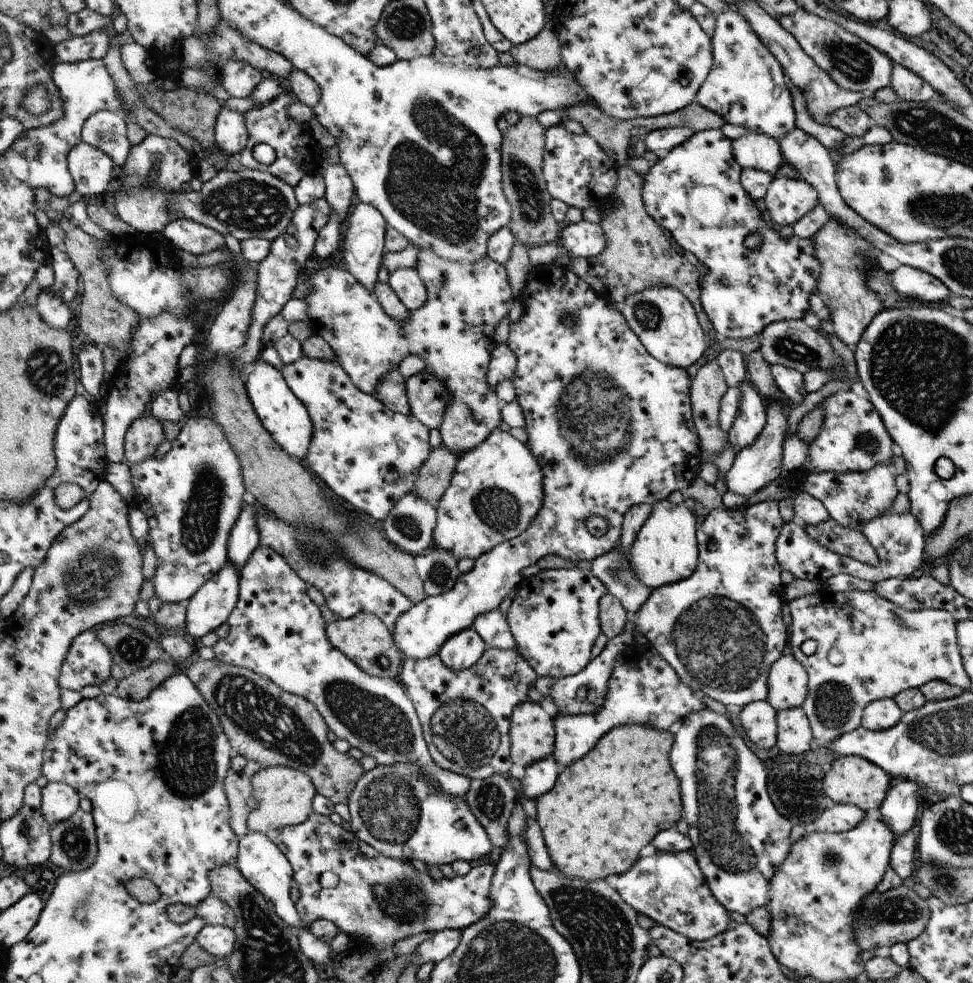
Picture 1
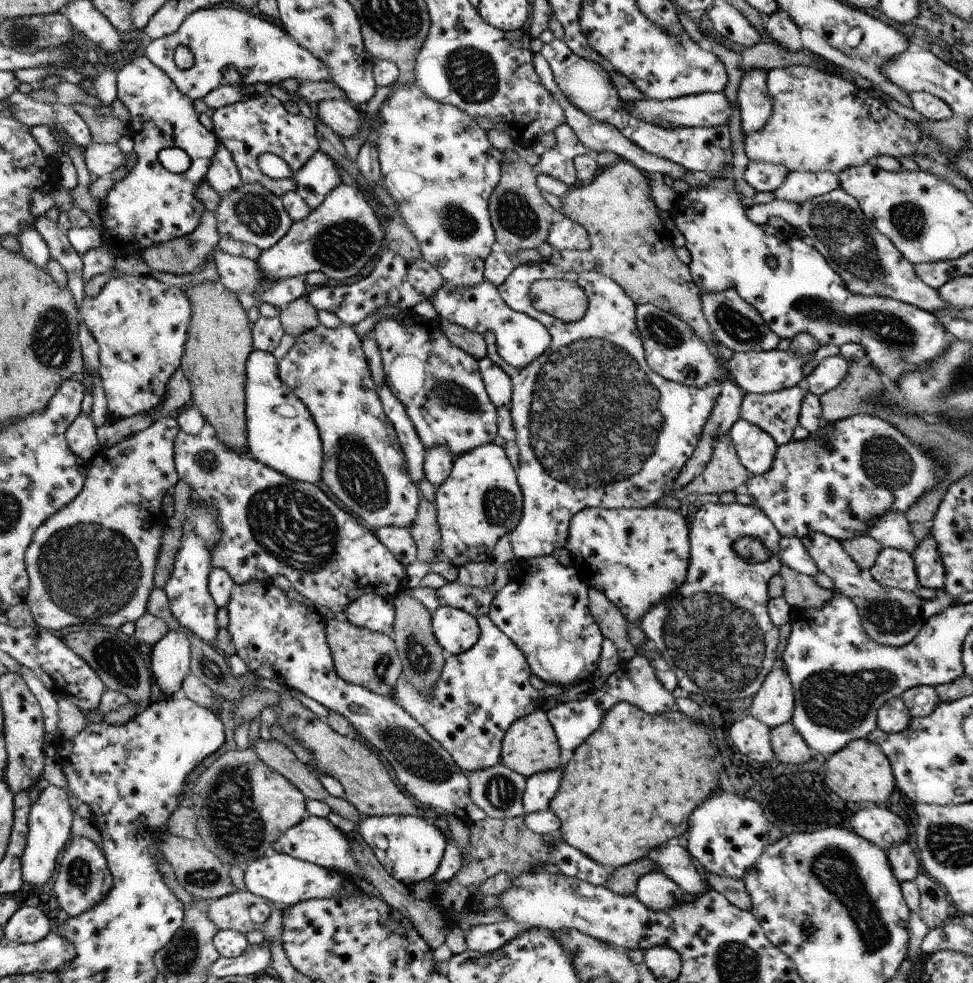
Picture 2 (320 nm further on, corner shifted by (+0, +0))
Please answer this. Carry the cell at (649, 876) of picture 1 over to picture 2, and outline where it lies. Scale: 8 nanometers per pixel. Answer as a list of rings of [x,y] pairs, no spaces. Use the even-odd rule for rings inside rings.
[[[654,870],[638,879],[634,894],[646,907],[655,911],[666,911],[676,907],[685,896],[666,873]]]

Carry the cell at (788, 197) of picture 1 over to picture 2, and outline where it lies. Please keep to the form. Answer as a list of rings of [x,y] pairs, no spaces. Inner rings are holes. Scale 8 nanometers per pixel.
[[[790,171],[785,183],[782,183],[782,186],[773,193],[778,199],[800,204],[813,196],[823,195],[838,189],[840,183],[838,175],[830,171],[817,173]]]

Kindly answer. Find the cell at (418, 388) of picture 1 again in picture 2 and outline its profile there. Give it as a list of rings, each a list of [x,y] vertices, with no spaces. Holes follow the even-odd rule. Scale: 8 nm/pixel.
[[[404,310],[402,314],[380,317],[370,334],[380,351],[385,384],[404,404],[407,415],[427,450],[434,447],[450,448],[454,458],[457,458],[465,452],[492,443],[500,430],[498,406],[489,400],[489,393],[481,376],[480,361],[452,344],[437,322],[420,319],[411,310]]]

